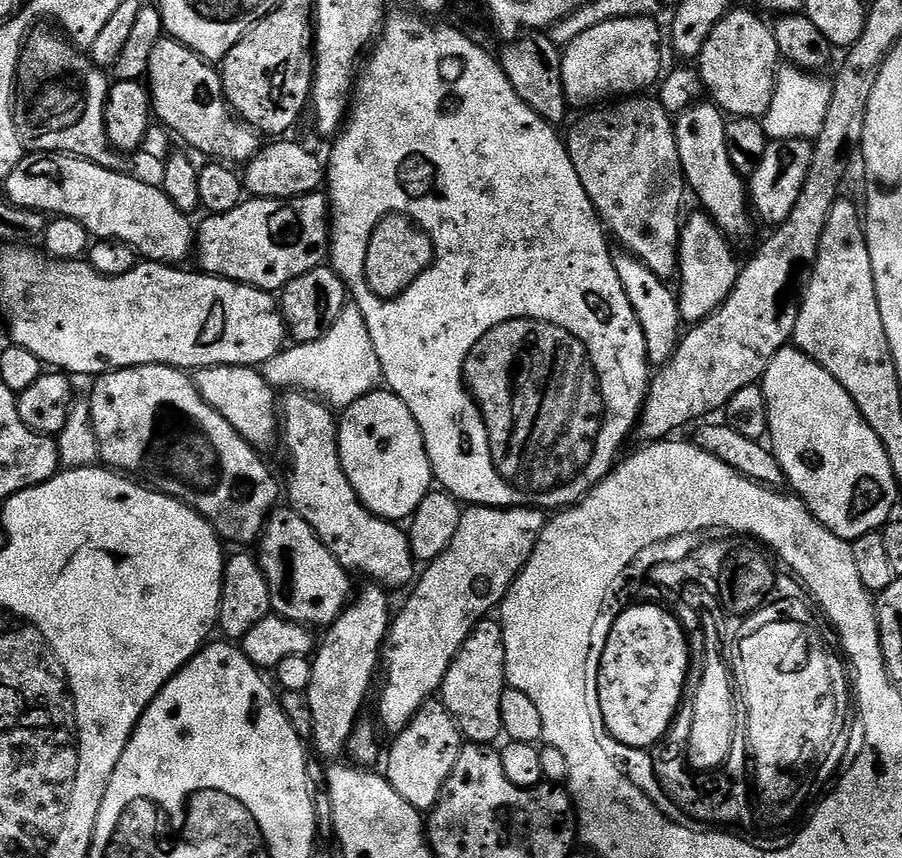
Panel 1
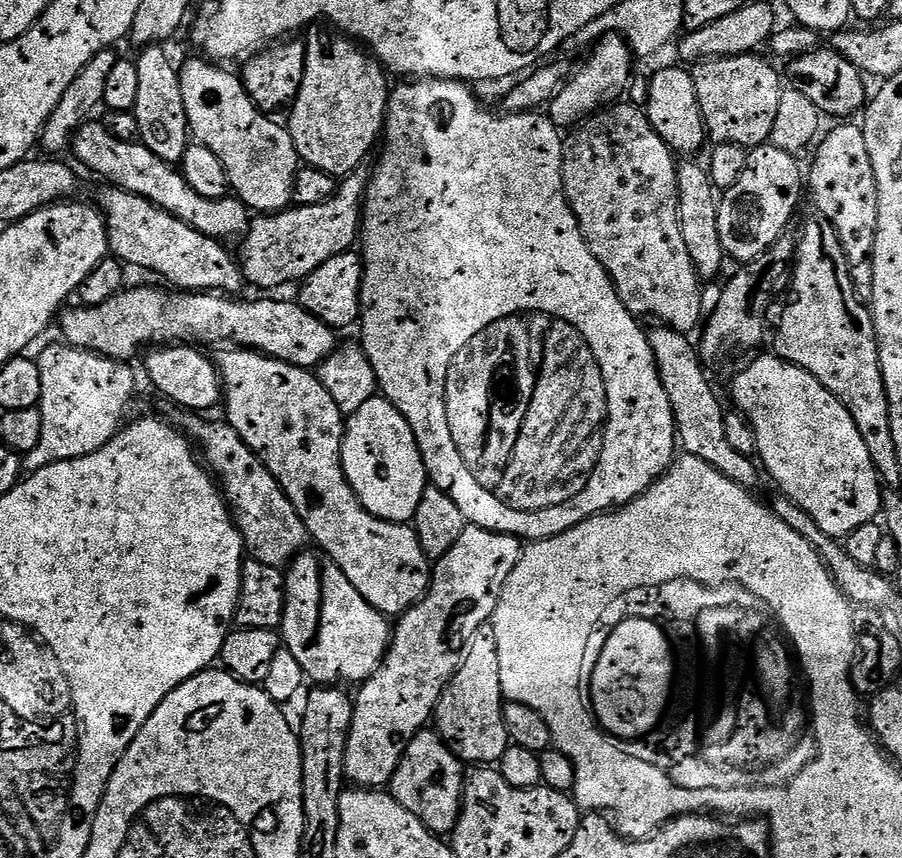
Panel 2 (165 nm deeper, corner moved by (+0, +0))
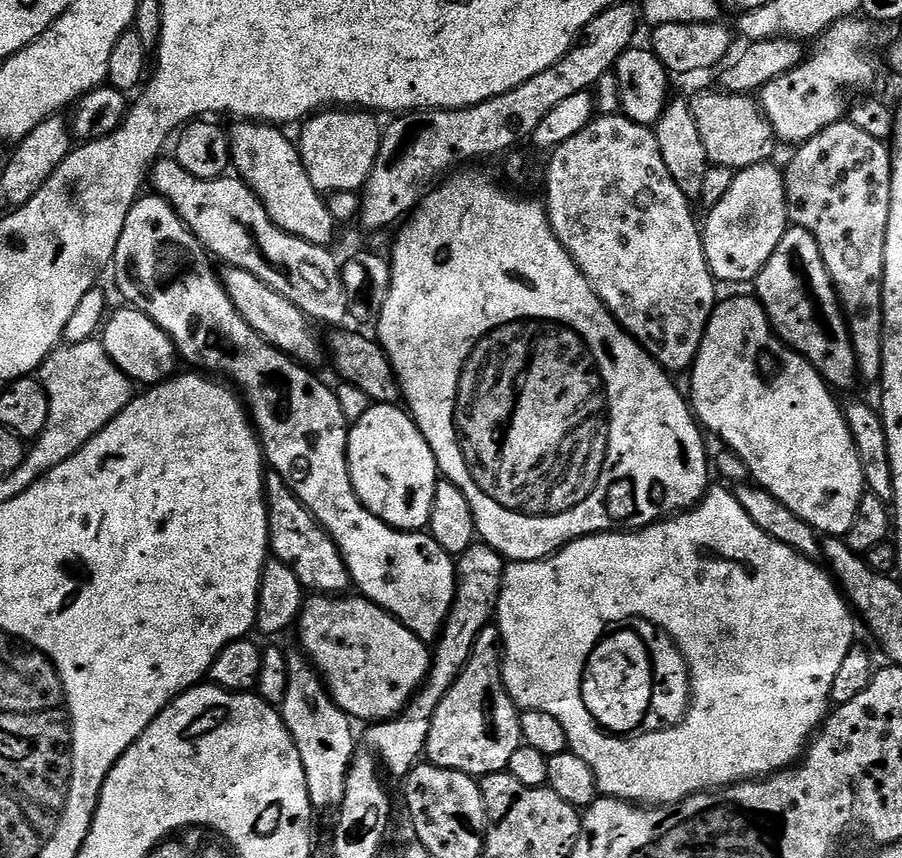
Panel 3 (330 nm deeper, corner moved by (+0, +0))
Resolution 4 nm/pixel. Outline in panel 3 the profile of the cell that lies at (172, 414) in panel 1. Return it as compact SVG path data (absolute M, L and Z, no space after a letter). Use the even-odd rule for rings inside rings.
M269 471L265 475L264 495L268 497L268 546L271 555L286 562L286 566L298 574L302 586L309 593L347 593L352 584L352 576L344 565L338 546L277 472Z

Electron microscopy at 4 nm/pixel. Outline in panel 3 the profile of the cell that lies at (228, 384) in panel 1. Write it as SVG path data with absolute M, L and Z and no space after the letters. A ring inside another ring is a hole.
M123 306L105 319L102 343L106 354L137 385L163 384L177 371L178 353L172 340L150 317L135 306ZM116 312L116 313L115 313ZM176 368L176 369L175 369Z

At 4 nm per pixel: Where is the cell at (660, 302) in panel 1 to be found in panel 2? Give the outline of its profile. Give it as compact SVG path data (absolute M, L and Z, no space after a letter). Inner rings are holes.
M656 326L656 329L648 332L658 378L666 390L666 398L670 398L670 410L676 419L679 447L689 456L710 462L710 466L714 466L718 474L726 474L730 482L749 490L755 489L755 484L762 477L761 469L749 457L738 454L738 450L730 446L726 438L726 405L716 397L716 392L708 381L708 372L704 369L706 364L699 347L693 341L691 344L688 339L685 333L676 332L667 326Z

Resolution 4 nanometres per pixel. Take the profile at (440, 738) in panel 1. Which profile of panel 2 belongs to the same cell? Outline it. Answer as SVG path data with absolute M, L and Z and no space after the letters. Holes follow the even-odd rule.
M421 730L412 737L404 757L400 760L400 766L390 785L390 794L431 832L451 834L456 823L460 821L465 783L465 765L450 751L439 732Z

